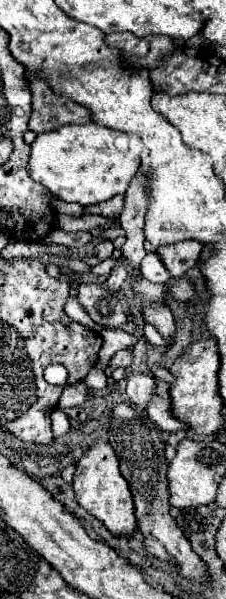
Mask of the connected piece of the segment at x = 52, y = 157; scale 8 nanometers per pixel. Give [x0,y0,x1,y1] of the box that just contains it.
[28,122,142,206]

